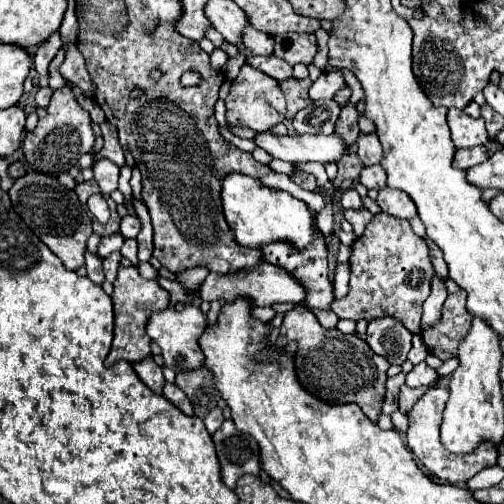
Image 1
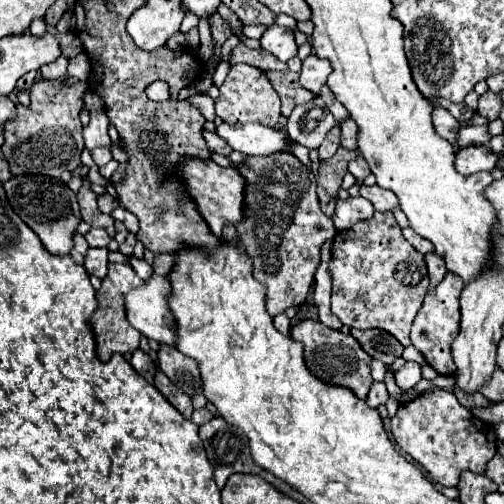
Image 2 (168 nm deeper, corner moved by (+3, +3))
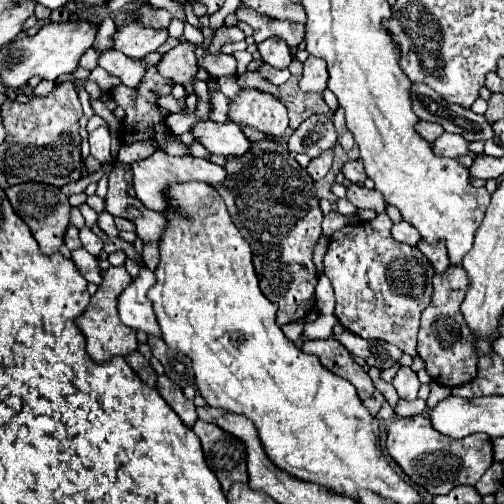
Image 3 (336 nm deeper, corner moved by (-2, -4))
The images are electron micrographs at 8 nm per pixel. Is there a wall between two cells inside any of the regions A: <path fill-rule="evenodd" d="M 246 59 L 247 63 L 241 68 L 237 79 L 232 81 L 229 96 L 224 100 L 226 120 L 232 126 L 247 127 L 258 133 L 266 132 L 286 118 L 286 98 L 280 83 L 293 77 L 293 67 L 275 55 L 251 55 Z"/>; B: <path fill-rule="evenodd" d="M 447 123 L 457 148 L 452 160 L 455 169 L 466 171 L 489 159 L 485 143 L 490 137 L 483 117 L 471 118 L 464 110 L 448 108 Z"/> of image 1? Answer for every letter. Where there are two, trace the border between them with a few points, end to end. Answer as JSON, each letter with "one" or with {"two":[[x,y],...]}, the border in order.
{"A":{"two":[[247,63],[270,75],[279,83]]},"B":{"two":[[484,145],[479,144],[457,149]]}}

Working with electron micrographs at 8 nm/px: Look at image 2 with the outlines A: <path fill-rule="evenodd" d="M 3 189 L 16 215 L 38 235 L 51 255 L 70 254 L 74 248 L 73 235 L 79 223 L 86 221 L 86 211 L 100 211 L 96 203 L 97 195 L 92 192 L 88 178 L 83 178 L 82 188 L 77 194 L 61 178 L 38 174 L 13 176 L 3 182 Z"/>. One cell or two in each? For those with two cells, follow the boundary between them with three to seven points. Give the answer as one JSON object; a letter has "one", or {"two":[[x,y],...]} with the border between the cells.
{"A":{"two":[[77,194],[76,199],[79,212],[83,219]]}}

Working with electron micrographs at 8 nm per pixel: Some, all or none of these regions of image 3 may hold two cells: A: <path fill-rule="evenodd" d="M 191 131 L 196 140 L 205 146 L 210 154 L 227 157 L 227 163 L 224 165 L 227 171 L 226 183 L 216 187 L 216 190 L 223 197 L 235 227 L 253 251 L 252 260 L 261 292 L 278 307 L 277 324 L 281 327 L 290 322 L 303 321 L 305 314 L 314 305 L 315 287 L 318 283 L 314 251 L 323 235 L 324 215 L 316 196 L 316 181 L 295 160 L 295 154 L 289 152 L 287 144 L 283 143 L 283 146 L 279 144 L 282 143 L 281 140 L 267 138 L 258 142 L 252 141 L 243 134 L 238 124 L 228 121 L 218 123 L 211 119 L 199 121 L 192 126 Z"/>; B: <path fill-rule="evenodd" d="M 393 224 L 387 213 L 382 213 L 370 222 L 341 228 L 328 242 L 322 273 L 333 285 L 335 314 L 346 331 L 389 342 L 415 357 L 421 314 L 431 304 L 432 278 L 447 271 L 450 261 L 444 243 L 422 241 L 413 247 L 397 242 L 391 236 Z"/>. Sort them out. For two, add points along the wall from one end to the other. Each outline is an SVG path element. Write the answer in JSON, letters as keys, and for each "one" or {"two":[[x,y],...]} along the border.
{"A":{"two":[[252,141],[250,149],[245,154],[227,157]]},"B":{"two":[[416,248],[427,260],[436,272]]}}

